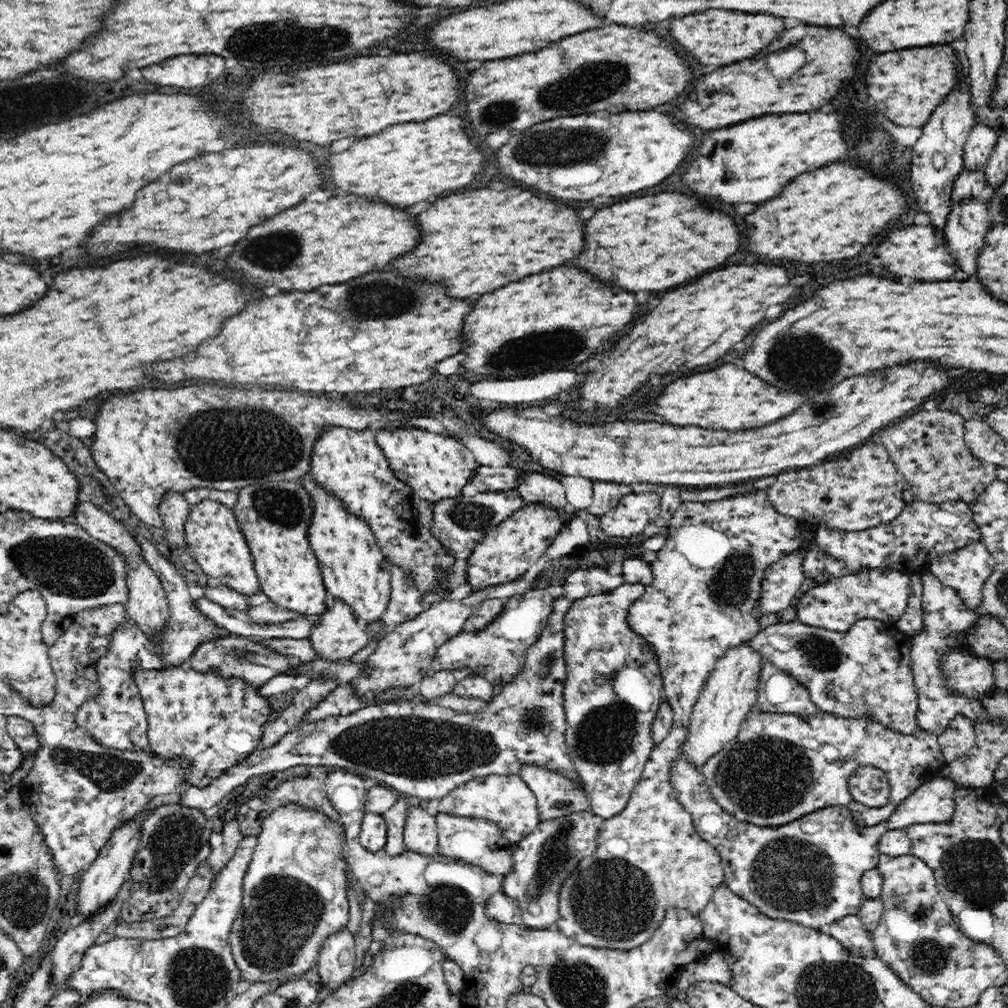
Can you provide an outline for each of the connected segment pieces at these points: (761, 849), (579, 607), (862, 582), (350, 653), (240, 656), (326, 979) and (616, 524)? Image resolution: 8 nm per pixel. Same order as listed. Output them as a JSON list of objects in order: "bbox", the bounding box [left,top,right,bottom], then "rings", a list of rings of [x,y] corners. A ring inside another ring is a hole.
[{"bbox":[668,757,957,930],"rings":[[[683,757],[674,758],[668,764],[668,771],[668,778],[677,800],[693,816],[696,830],[719,850],[725,872],[723,884],[727,884],[736,894],[742,895],[758,906],[770,918],[792,920],[813,930],[821,930],[834,920],[848,914],[857,915],[866,899],[861,889],[864,873],[877,868],[881,855],[880,837],[887,830],[904,829],[914,823],[948,821],[954,814],[954,792],[957,788],[950,780],[938,776],[935,780],[927,782],[919,793],[905,798],[888,820],[873,827],[857,827],[848,809],[835,806],[816,811],[790,824],[770,829],[740,822],[733,814],[724,810],[724,807],[711,796],[702,773]]]},{"bbox":[564,582,664,819],"rings":[[[625,582],[610,594],[583,598],[572,605],[565,622],[568,656],[571,656],[571,677],[564,705],[568,716],[565,738],[570,758],[584,781],[592,812],[599,819],[624,810],[631,791],[642,778],[651,752],[657,747],[651,727],[664,701],[660,658],[652,643],[630,623],[631,606],[644,596],[646,589],[647,585]]]},{"bbox":[796,568,910,632],"rings":[[[871,568],[849,572],[843,577],[832,576],[821,585],[816,585],[805,593],[796,606],[797,618],[812,626],[827,628],[840,632],[848,632],[860,619],[876,618],[878,620],[897,623],[909,605],[910,577],[899,570],[890,568]]]},{"bbox":[308,600,371,663],"rings":[[[335,600],[308,638],[318,659],[349,663],[356,654],[368,648],[371,641],[356,621],[352,609]]]},{"bbox":[190,637,292,685],"rings":[[[222,637],[214,642],[205,642],[200,650],[190,658],[192,669],[194,670],[213,670],[220,669],[224,676],[240,676],[250,683],[264,685],[274,676],[284,674],[292,668],[292,664],[287,662],[287,658],[276,656],[270,650],[256,645],[251,639],[246,637]]]},{"bbox":[316,926,356,992],"rings":[[[348,926],[325,938],[316,964],[321,974],[319,987],[323,992],[332,991],[340,982],[351,976],[356,962],[354,946],[356,932]]]},{"bbox":[598,494,660,539],"rings":[[[627,494],[614,508],[598,516],[600,528],[608,537],[631,539],[642,534],[647,524],[655,522],[660,504],[656,494]]]}]

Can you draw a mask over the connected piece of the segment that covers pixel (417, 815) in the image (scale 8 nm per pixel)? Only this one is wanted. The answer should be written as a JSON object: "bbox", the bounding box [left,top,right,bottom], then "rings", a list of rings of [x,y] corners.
{"bbox":[404,805,438,858],"rings":[[[424,805],[412,808],[405,824],[404,838],[410,851],[430,858],[438,855],[437,822]]]}

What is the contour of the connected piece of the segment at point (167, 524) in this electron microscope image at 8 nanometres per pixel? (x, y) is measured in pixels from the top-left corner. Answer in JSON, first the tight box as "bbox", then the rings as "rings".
{"bbox":[162,493,192,549],"rings":[[[180,493],[167,494],[166,501],[162,502],[163,528],[169,542],[178,549],[190,549],[187,541],[186,523],[192,507],[186,497]]]}

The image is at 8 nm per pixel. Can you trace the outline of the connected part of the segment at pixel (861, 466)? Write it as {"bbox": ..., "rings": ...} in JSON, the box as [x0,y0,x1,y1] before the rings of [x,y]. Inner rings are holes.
{"bbox":[766,440,913,532],"rings":[[[868,440],[868,444],[858,445],[838,460],[780,473],[766,493],[782,514],[813,527],[823,525],[852,532],[895,521],[913,500],[908,488],[905,478],[892,463],[888,449],[882,443]]]}

